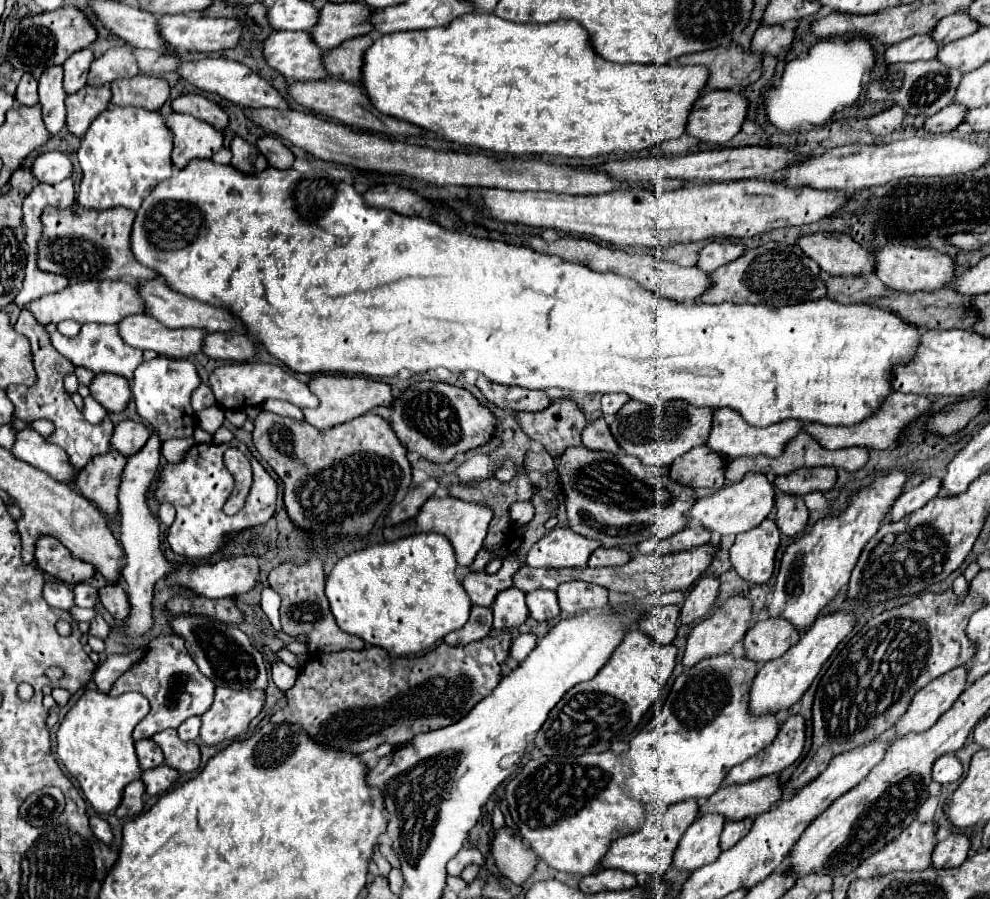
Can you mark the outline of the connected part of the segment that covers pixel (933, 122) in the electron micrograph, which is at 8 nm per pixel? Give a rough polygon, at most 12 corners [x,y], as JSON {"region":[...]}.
{"region":[[951,103],[925,121],[937,135],[951,133],[965,121],[967,107]]}

